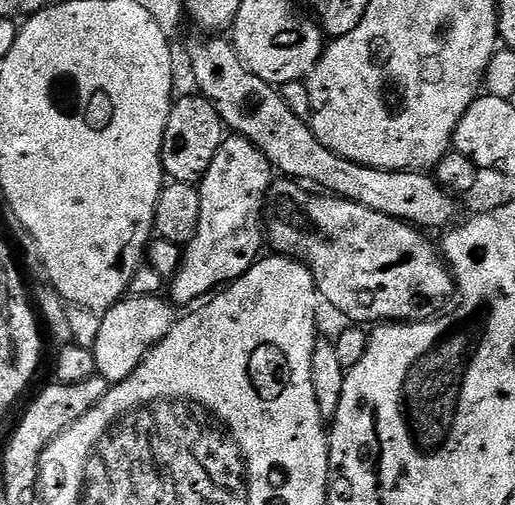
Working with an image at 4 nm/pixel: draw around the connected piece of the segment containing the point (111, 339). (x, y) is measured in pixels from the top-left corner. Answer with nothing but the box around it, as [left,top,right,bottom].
[91,296,175,385]

